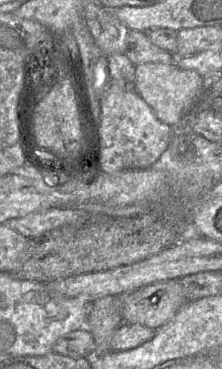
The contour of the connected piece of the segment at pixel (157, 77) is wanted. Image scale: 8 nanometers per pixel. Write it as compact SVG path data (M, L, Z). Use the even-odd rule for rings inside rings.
M145 63L135 67L135 91L147 102L155 116L170 127L178 127L206 89L205 79L194 70L170 64Z

